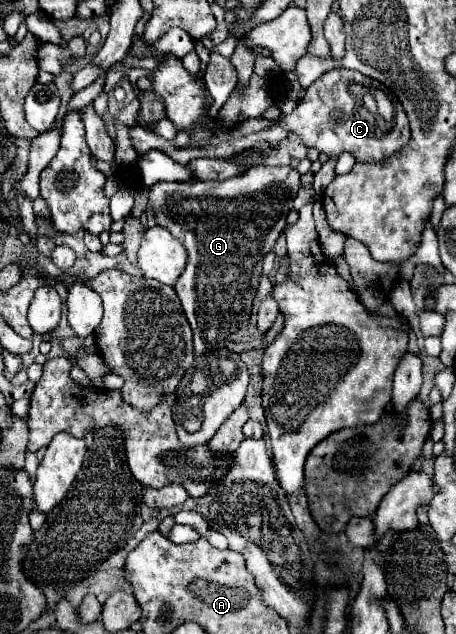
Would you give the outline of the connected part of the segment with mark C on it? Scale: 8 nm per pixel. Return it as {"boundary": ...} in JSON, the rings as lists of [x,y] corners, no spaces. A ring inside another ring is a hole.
{"boundary":[[[346,68],[328,70],[316,82],[312,82],[310,88],[306,88],[304,98],[298,102],[294,112],[284,114],[278,120],[250,118],[248,122],[244,122],[244,126],[240,126],[240,130],[236,130],[236,134],[228,134],[228,138],[216,138],[216,142],[212,142],[212,146],[188,146],[186,144],[184,148],[176,148],[174,142],[168,142],[162,136],[156,136],[154,132],[142,128],[142,126],[130,126],[128,134],[130,134],[132,148],[138,154],[142,154],[144,150],[156,148],[156,150],[166,152],[178,164],[188,164],[190,160],[200,158],[200,156],[230,158],[230,154],[236,154],[236,150],[246,150],[260,142],[278,144],[280,140],[288,140],[290,134],[294,134],[302,140],[304,146],[316,148],[320,154],[328,154],[328,162],[316,172],[316,178],[314,178],[316,198],[320,198],[320,194],[324,192],[322,182],[328,184],[334,178],[334,166],[342,152],[350,152],[356,158],[356,162],[380,164],[380,162],[392,158],[404,146],[408,146],[408,142],[412,138],[410,122],[408,122],[408,116],[406,116],[400,100],[392,92],[388,92],[388,88],[384,84],[362,76],[360,72],[346,70]],[[352,84],[356,84],[356,86],[352,86]],[[374,90],[384,90],[388,94],[388,98],[392,100],[392,104],[396,108],[396,116],[392,122],[386,122],[376,112],[374,98],[372,98]]]}

